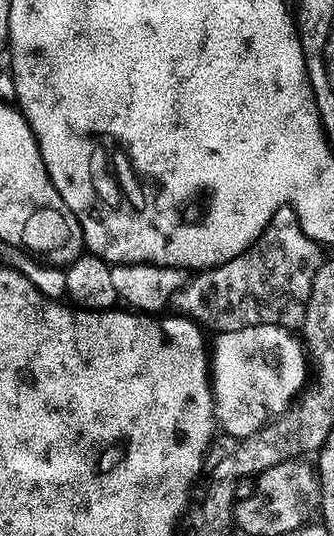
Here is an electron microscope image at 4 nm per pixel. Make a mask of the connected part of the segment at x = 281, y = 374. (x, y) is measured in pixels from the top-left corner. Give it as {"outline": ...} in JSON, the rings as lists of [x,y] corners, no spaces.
{"outline":[[[260,324],[252,328],[240,328],[239,330],[226,330],[219,333],[212,342],[212,385],[214,387],[214,407],[215,421],[217,425],[234,440],[250,438],[252,435],[261,433],[271,422],[270,420],[283,417],[282,415],[290,406],[292,400],[299,394],[306,382],[306,364],[308,368],[308,354],[303,341],[293,331],[285,330],[282,326],[273,326],[272,324]]]}

